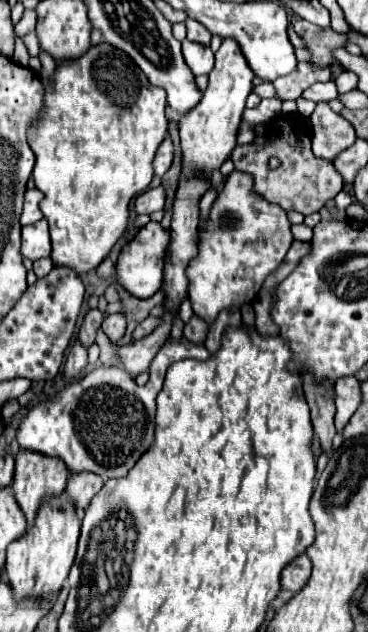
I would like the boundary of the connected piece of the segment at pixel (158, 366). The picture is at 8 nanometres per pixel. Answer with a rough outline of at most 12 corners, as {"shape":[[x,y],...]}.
{"shape":[[167,339],[139,387],[95,367],[21,421],[21,449],[125,477],[155,441],[167,367]]}

